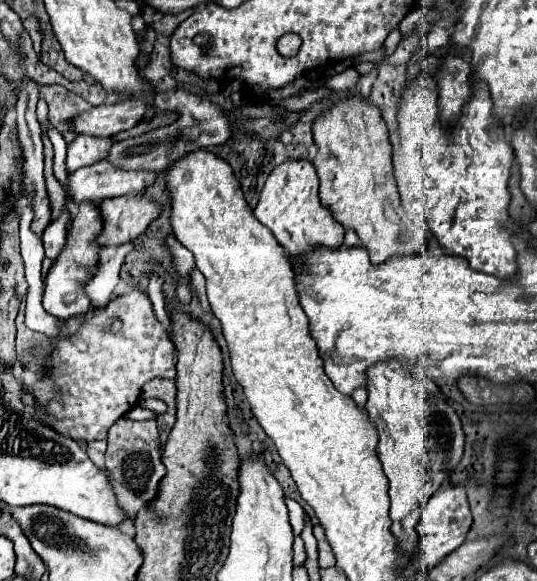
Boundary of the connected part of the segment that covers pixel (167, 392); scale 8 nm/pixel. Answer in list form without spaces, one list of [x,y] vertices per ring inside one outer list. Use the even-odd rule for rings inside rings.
[[[151,380],[143,386],[141,398],[157,398],[167,404],[167,408],[175,408],[175,380]]]

